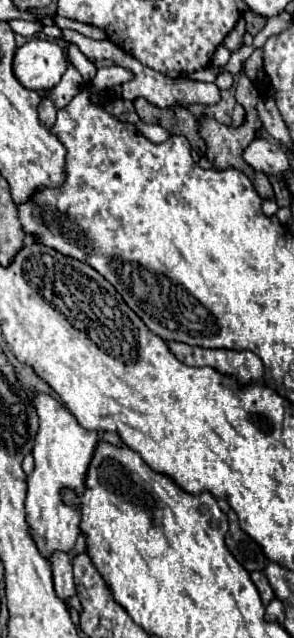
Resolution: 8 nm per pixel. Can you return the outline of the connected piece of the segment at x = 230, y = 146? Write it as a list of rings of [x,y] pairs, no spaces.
[[[242,69],[242,73],[240,73],[236,97],[238,97],[238,103],[244,105],[244,109],[246,109],[246,123],[244,123],[242,127],[236,127],[236,129],[234,129],[234,127],[226,127],[226,125],[218,123],[216,119],[208,119],[208,117],[200,119],[200,133],[202,133],[202,139],[206,141],[206,147],[208,147],[206,159],[208,159],[208,161],[212,163],[212,167],[218,169],[218,171],[224,171],[224,169],[230,169],[230,167],[232,167],[232,169],[240,169],[240,171],[252,181],[256,193],[258,193],[262,199],[274,199],[274,191],[272,191],[272,185],[268,183],[268,177],[262,175],[262,173],[254,173],[254,171],[242,161],[244,149],[246,149],[246,147],[250,145],[250,141],[256,137],[256,129],[262,127],[262,121],[260,121],[258,111],[256,111],[258,91],[254,91],[254,85],[252,85],[250,79],[244,75],[244,69]]]

